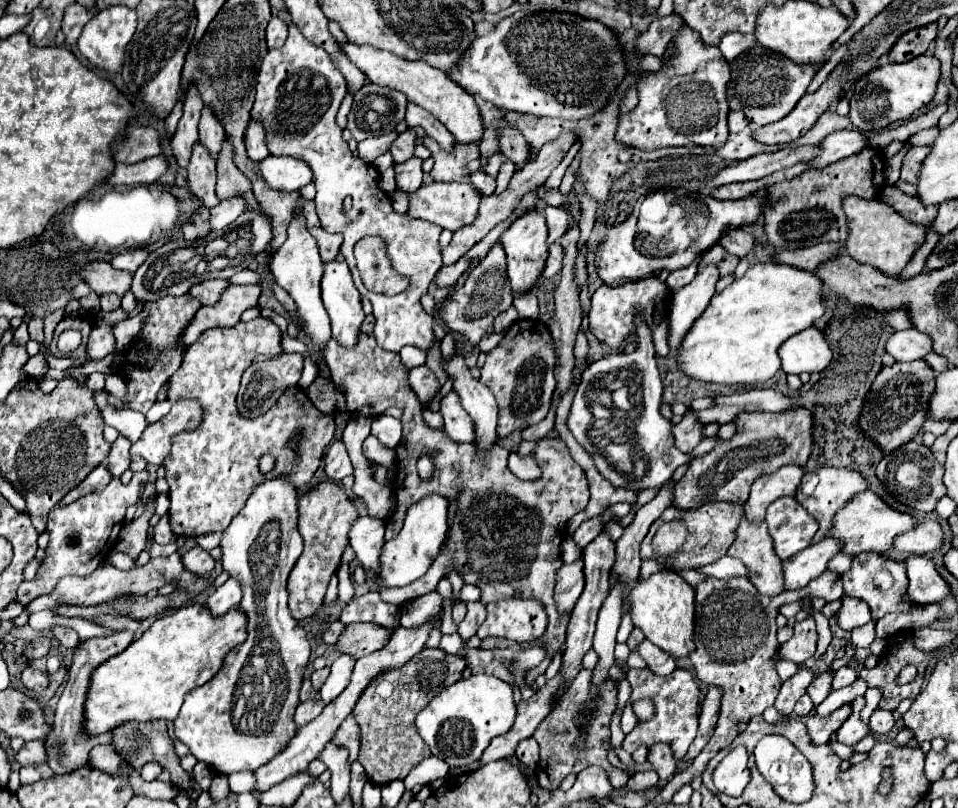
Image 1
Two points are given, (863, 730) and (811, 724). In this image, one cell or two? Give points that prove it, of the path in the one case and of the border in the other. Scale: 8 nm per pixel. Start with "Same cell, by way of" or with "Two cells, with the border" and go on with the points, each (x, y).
Two cells, with the border (836, 732), (842, 726), (842, 723), (846, 719), (848, 719), (848, 717), (850, 717), (850, 715), (852, 714), (853, 709), (851, 704)

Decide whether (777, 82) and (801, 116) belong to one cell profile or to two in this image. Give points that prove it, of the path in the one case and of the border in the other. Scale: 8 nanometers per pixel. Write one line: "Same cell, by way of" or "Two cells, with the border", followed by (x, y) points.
Two cells, with the border (754, 127), (763, 127), (764, 125), (783, 120), (785, 116), (788, 116), (788, 113), (792, 112), (792, 109), (795, 109), (800, 99), (807, 93)

